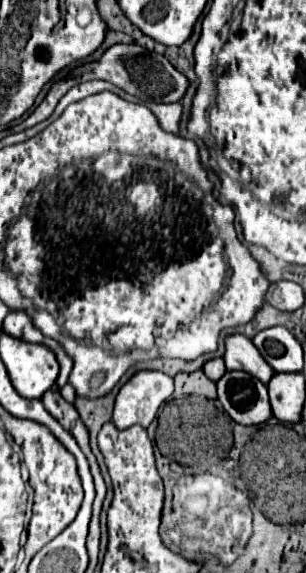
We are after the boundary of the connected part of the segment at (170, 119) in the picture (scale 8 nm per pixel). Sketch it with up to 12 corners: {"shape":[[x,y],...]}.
{"shape":[[146,103],[160,127],[178,133],[180,103]]}

